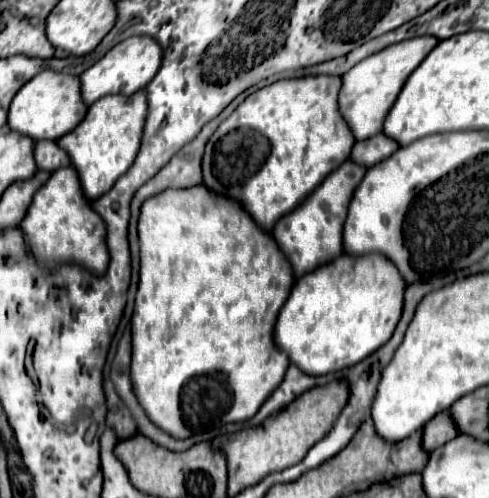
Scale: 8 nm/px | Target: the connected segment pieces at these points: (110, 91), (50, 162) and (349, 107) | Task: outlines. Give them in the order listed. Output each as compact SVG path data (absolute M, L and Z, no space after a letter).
M130 37L118 43L114 49L110 49L100 61L96 61L90 69L86 69L80 79L82 79L82 97L86 105L92 105L104 95L132 95L140 89L144 89L152 77L158 73L162 63L162 49L158 47L156 39L150 37Z
M38 141L34 149L34 157L38 169L46 169L46 171L56 171L60 167L70 165L70 157L66 155L66 151L58 147L56 141Z
M432 35L406 39L402 43L390 45L384 51L378 51L378 53L366 57L358 65L354 65L346 75L342 75L344 83L342 83L340 99L338 99L340 113L346 119L346 123L350 125L350 129L358 141L370 139L370 137L382 133L384 119L390 113L390 107L394 105L398 93L402 91L406 79L436 45L438 45L438 39L434 39Z

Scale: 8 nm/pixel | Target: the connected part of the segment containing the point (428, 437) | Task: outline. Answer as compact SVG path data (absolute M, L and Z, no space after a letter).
M450 411L438 413L430 423L424 427L424 447L426 451L434 451L436 447L442 447L442 443L448 443L458 435L458 427L454 427L454 421L450 419Z

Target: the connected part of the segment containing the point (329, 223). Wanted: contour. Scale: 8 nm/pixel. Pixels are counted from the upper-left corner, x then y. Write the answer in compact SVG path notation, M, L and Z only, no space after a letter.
M348 159L336 171L332 171L314 189L314 193L310 193L302 201L300 207L284 215L274 225L272 235L278 241L282 253L292 263L296 277L302 277L304 273L320 265L326 265L344 253L342 251L342 223L346 221L346 207L350 205L350 195L354 195L354 187L358 187L358 183L362 181L362 175L366 175L366 167L358 163L350 163Z

